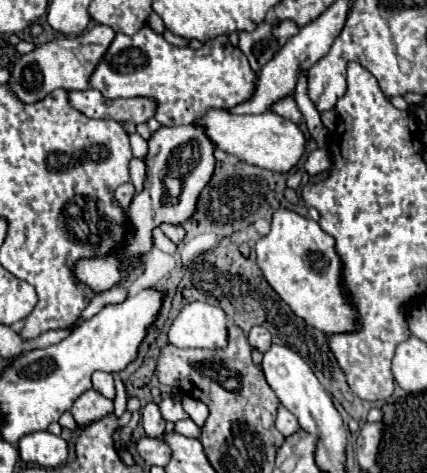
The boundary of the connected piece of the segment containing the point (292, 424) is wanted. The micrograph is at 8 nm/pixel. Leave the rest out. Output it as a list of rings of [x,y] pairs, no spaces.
[[[282,404],[278,406],[278,414],[276,414],[276,428],[278,428],[284,436],[290,436],[290,434],[294,434],[294,432],[298,432],[298,430],[300,430],[296,416],[294,416],[292,412],[288,412]]]

